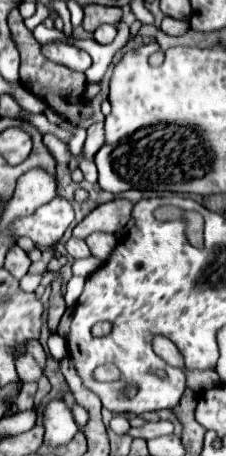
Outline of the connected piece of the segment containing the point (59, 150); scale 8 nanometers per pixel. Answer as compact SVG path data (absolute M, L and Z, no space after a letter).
M46 134L44 144L50 148L50 152L52 152L52 156L54 156L54 160L58 164L62 164L62 162L68 164L70 162L70 150L68 150L68 146L64 142L60 142L54 134Z

